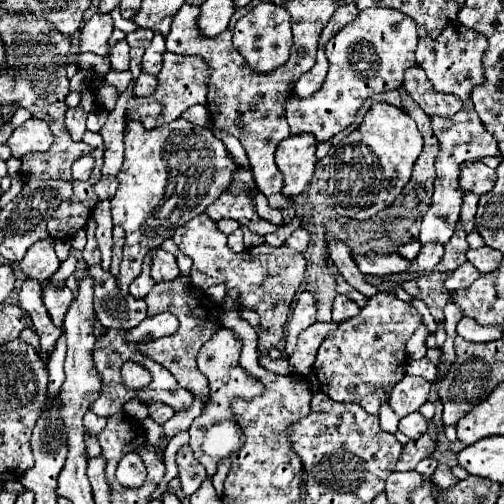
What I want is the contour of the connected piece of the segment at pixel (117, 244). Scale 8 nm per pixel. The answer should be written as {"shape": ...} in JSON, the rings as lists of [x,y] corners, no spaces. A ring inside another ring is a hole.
{"shape":[[[115,226],[113,228],[113,262],[111,262],[111,270],[109,270],[115,278],[119,274],[121,258],[123,258],[123,230],[119,226]]]}

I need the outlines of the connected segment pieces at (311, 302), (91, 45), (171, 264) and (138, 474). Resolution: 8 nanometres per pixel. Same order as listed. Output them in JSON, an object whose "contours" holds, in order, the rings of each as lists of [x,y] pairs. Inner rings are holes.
{"contours":[[[[301,292],[297,296],[291,320],[287,324],[287,338],[285,338],[285,352],[293,354],[295,352],[295,344],[297,344],[297,336],[299,332],[303,332],[305,328],[309,328],[311,324],[315,324],[315,312],[317,312],[317,304],[315,304],[315,296],[311,292]]],[[[93,14],[81,30],[81,52],[109,56],[109,38],[113,32],[113,18],[109,14]]],[[[157,250],[151,254],[153,266],[151,266],[151,276],[155,282],[167,282],[179,276],[179,266],[173,254],[165,252],[165,250]]],[[[127,454],[121,458],[119,466],[117,466],[117,480],[123,486],[131,486],[131,488],[139,488],[147,478],[147,470],[143,460],[137,454]]]]}

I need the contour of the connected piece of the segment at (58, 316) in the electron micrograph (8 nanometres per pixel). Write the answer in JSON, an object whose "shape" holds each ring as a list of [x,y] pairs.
{"shape":[[[43,282],[43,302],[55,326],[61,326],[65,312],[71,304],[71,290],[61,282],[59,286],[47,286],[47,282]]]}

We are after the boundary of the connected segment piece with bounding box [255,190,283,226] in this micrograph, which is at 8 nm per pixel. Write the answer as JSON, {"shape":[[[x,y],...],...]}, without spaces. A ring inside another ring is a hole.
{"shape":[[[257,190],[255,192],[255,206],[257,206],[257,212],[263,220],[275,224],[275,226],[281,226],[283,224],[283,216],[281,216],[281,210],[275,210],[267,204],[267,198]]]}

